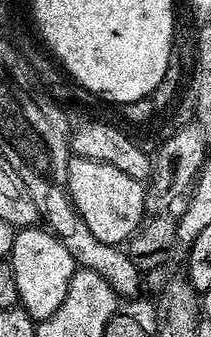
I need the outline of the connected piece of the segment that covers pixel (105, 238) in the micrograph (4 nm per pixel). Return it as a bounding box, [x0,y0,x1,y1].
[67,155,145,245]

